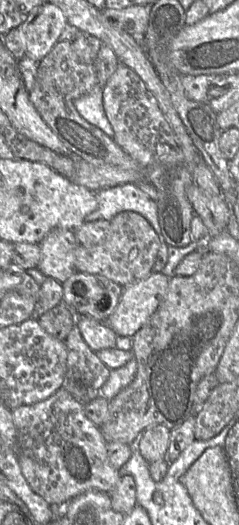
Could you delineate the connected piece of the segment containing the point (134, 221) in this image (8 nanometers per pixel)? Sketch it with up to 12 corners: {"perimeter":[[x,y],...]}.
{"perimeter":[[135,212],[104,243],[79,246],[76,272],[123,288],[153,273],[161,237]]}

